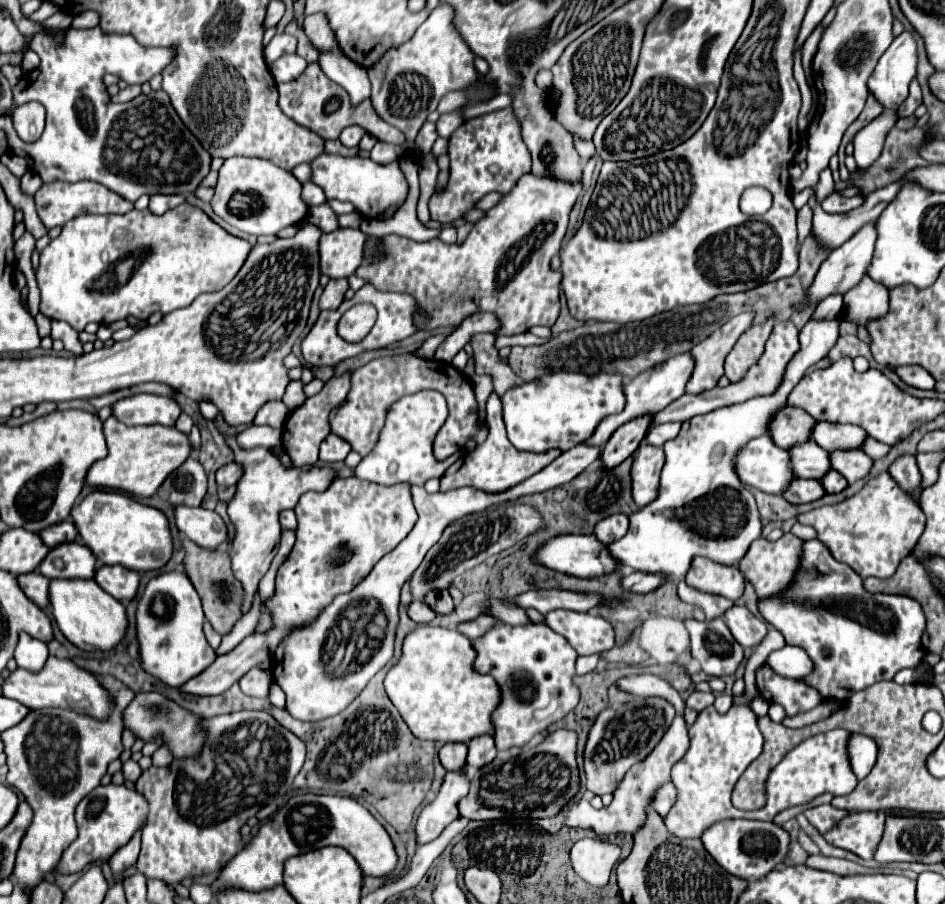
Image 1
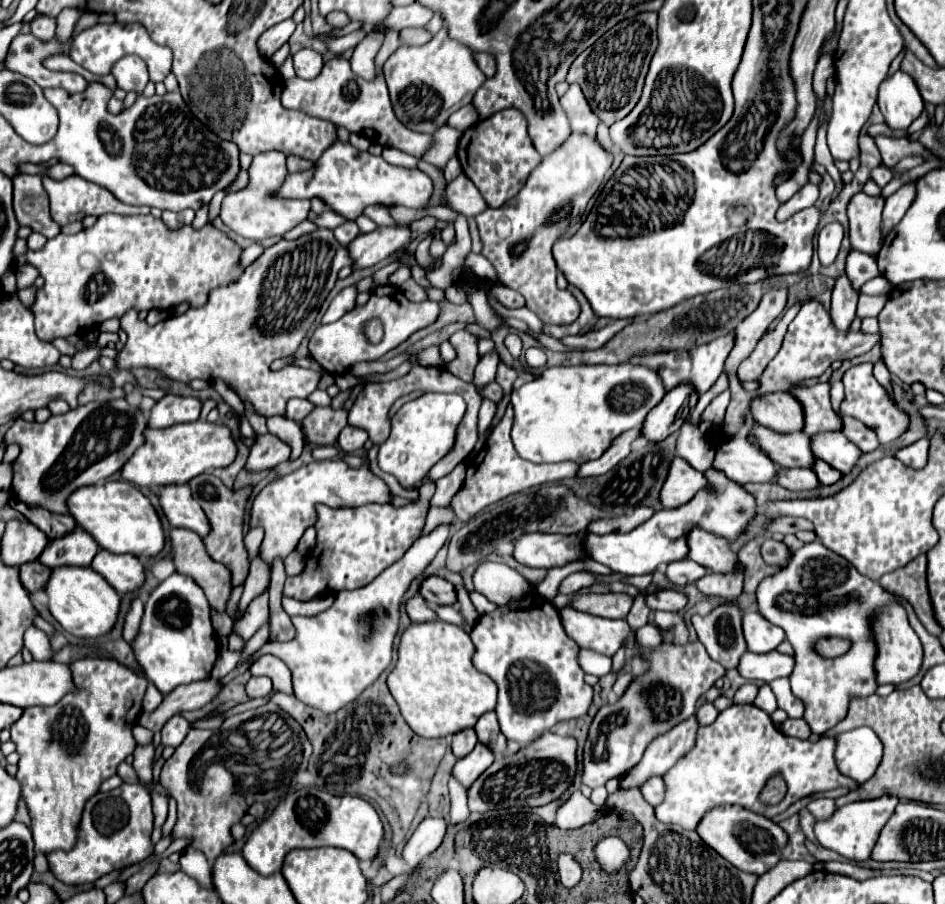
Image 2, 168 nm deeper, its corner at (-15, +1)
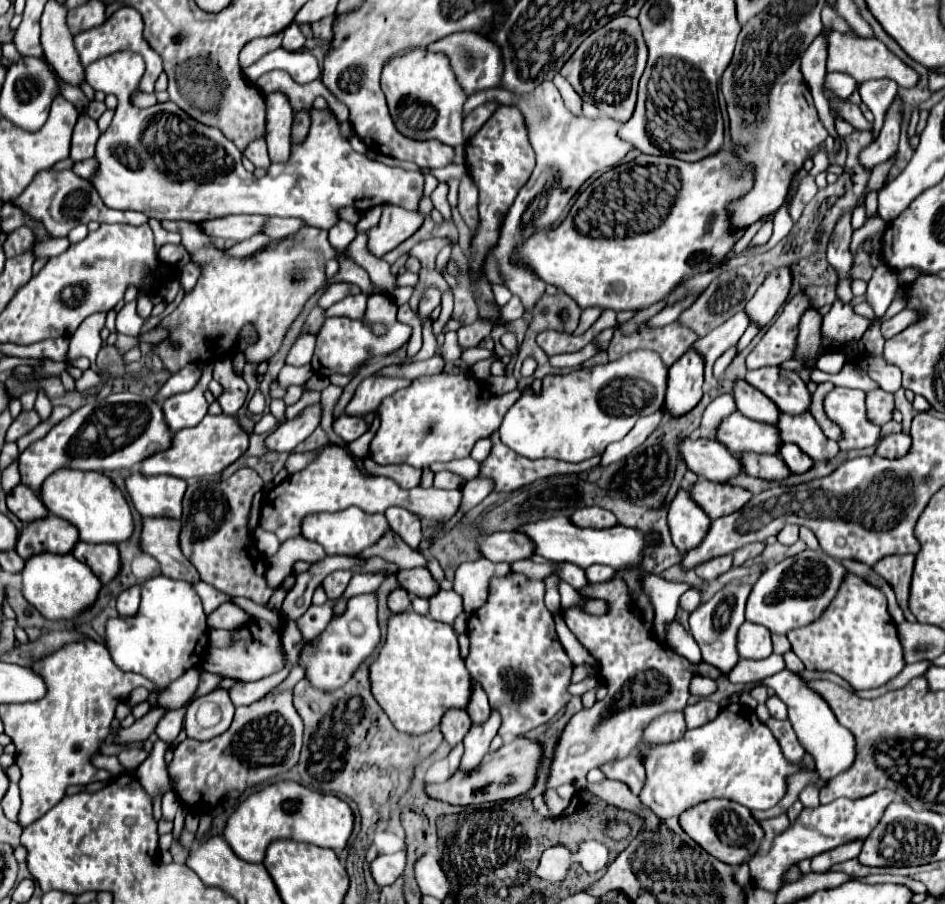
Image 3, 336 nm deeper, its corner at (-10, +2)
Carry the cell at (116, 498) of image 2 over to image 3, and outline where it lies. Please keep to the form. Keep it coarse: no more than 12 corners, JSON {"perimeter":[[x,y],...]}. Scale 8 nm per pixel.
{"perimeter":[[55,470],[39,498],[79,530],[117,544],[133,516],[103,472]]}

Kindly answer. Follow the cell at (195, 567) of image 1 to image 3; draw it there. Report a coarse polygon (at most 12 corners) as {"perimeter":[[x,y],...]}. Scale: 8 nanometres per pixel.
{"perimeter":[[141,518],[139,546],[163,576],[199,574],[179,548],[175,518]]}

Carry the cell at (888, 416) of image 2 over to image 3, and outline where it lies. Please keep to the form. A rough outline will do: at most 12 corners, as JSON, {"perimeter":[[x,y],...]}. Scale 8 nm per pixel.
{"perimeter":[[833,388],[825,414],[841,428],[839,448],[877,444],[879,426],[865,418],[865,392]]}

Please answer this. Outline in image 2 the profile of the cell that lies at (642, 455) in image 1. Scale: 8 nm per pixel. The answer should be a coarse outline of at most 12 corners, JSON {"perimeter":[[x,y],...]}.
{"perimeter":[[676,455],[660,489],[664,507],[688,503],[706,479]]}

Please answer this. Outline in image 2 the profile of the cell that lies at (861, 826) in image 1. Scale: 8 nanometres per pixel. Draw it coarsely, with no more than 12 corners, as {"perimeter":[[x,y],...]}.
{"perimeter":[[898,799],[848,803],[814,833],[846,859],[866,861]]}

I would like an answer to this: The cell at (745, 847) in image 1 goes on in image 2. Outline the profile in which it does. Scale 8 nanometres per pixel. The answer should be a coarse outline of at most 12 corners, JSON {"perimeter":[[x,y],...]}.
{"perimeter":[[738,805],[708,811],[698,835],[754,875],[782,859],[788,833]]}

